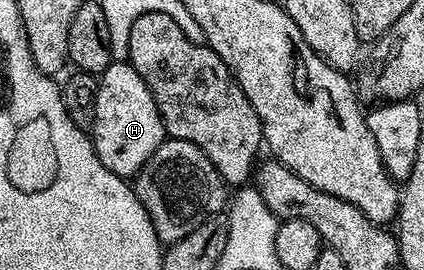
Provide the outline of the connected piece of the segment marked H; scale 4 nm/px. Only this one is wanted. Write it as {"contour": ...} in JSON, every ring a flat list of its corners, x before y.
{"contour":[[114,61,99,75,98,101,94,105,94,125,90,138,102,165,110,173,125,177,139,176,140,170,161,147,166,138,158,105,142,77,127,61]]}

